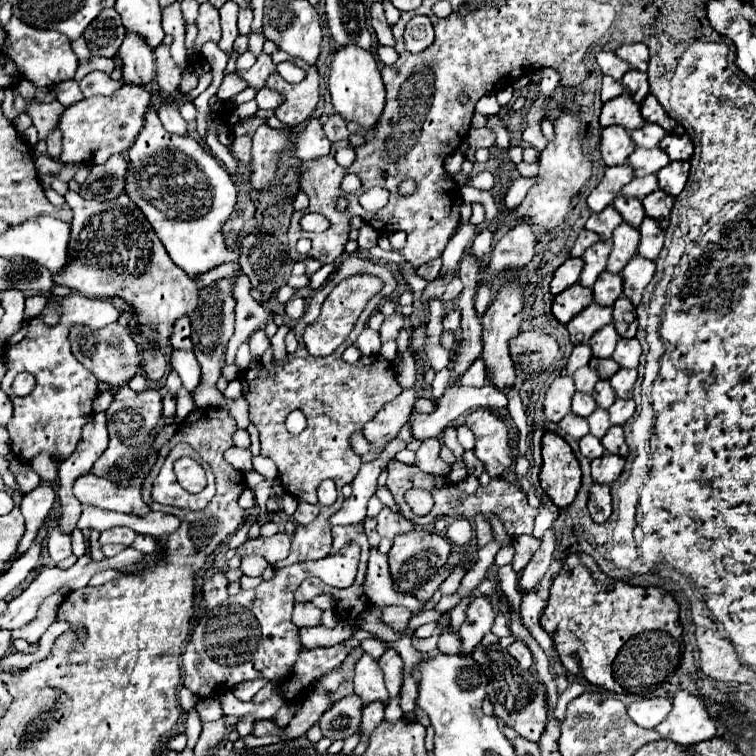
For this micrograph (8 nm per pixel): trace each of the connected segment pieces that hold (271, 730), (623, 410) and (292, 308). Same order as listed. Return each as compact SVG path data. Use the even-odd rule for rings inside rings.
M257 720L255 722L255 730L253 730L255 736L267 736L267 734L277 734L277 732L281 732L281 728L277 728L271 720Z
M615 400L611 406L609 406L609 414L611 414L611 424L617 424L617 426L623 426L635 412L635 402L633 400Z
M293 298L293 300L289 300L287 304L285 304L285 314L287 314L287 318L289 320L299 320L303 314L305 314L305 302L303 302L303 298Z

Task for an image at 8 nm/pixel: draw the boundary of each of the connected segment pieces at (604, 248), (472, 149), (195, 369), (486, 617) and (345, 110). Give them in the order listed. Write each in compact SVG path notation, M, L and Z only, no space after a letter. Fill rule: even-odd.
M599 240L599 242L595 242L593 246L589 246L585 250L585 254L583 254L585 266L583 266L583 272L581 272L581 278L579 278L581 286L589 286L591 288L595 284L595 280L599 278L599 274L607 266L611 244L613 244L611 240Z
M471 128L467 132L465 140L469 142L469 150L467 150L467 160L469 162L475 162L477 148L481 148L481 146L493 146L495 144L495 136L493 136L493 132L489 128Z
M173 350L171 352L171 368L181 376L183 386L193 392L193 388L201 382L201 368L191 350Z
M481 594L475 596L467 608L467 620L463 622L463 626L459 630L459 640L461 640L459 654L461 656L471 656L473 648L491 630L493 620L495 620L495 612L491 608L489 598L485 598Z
M355 44L339 46L331 58L329 92L337 114L341 114L345 120L371 128L377 122L377 116L381 116L385 104L385 86L379 76L379 68L373 54Z

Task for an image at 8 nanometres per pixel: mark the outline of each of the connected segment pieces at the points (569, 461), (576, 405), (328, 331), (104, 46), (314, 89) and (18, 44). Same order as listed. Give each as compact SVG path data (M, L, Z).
M555 432L543 434L543 466L539 472L541 486L551 500L565 508L569 506L581 488L581 468L571 446Z
M575 392L575 396L573 396L573 412L575 412L577 416L587 418L595 408L597 408L597 404L595 404L595 400L593 400L591 394Z
M357 274L357 276L351 276L349 280L343 280L333 292L331 296L323 302L321 306L321 314L319 318L309 324L303 332L303 342L305 342L305 348L311 356L329 356L331 352L337 350L337 346L349 336L349 332L353 330L359 314L363 312L365 304L369 302L371 296L375 296L379 290L383 288L381 280L377 278L369 278L367 274Z
M113 8L101 12L97 20L93 20L93 24L89 24L89 28L83 32L83 38L93 54L113 58L125 38L121 16L117 16Z
M302 60L296 61L300 68L306 71L306 77L301 84L289 84L283 78L269 78L267 86L279 90L287 100L281 108L275 110L275 116L285 124L301 124L305 122L319 102L319 74L317 66Z
M11 18L5 26L7 38L1 46L1 54L7 56L15 68L17 74L37 88L55 88L59 82L69 80L75 76L77 70L77 56L73 56L69 38L57 30L37 30L21 22L19 18Z

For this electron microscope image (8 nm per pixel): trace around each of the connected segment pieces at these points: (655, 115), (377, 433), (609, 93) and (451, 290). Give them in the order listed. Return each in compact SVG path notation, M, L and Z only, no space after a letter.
M649 94L649 96L643 100L643 104L641 104L641 114L643 114L643 118L645 118L647 122L657 122L657 124L663 126L667 132L671 132L673 126L675 126L675 120L671 120L671 118L667 116L667 112L663 110L663 106L657 102L657 98L655 98L653 94Z
M403 390L399 396L387 403L373 420L363 426L363 434L371 444L371 450L361 456L363 464L375 460L385 446L399 434L401 426L409 420L415 403L415 390Z
M603 76L603 90L601 90L601 100L603 102L607 102L607 100L611 100L611 98L623 94L623 92L625 92L625 88L623 88L621 82L613 80L611 76Z
M459 276L445 288L445 292L441 294L441 302L453 302L459 294L461 294L461 290L463 290L463 284L461 284L461 280L459 280Z

